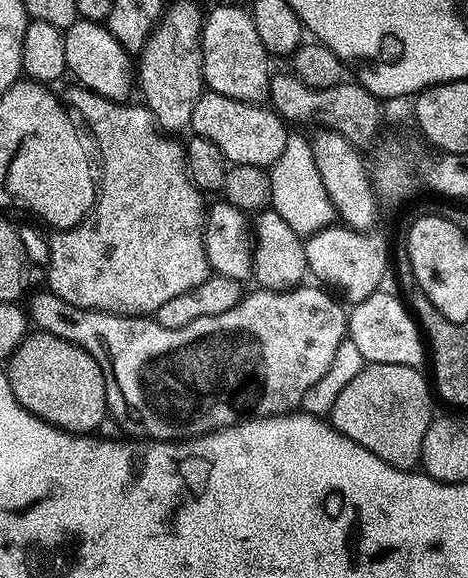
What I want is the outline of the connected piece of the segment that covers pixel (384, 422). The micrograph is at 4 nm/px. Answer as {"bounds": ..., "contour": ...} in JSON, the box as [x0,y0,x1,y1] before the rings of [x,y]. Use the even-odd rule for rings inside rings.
{"bounds":[331,363,433,471],"contour":[[[367,363],[333,402],[331,426],[389,465],[403,471],[418,468],[425,429],[429,429],[433,418],[433,387],[422,373],[420,368],[409,365]]]}

